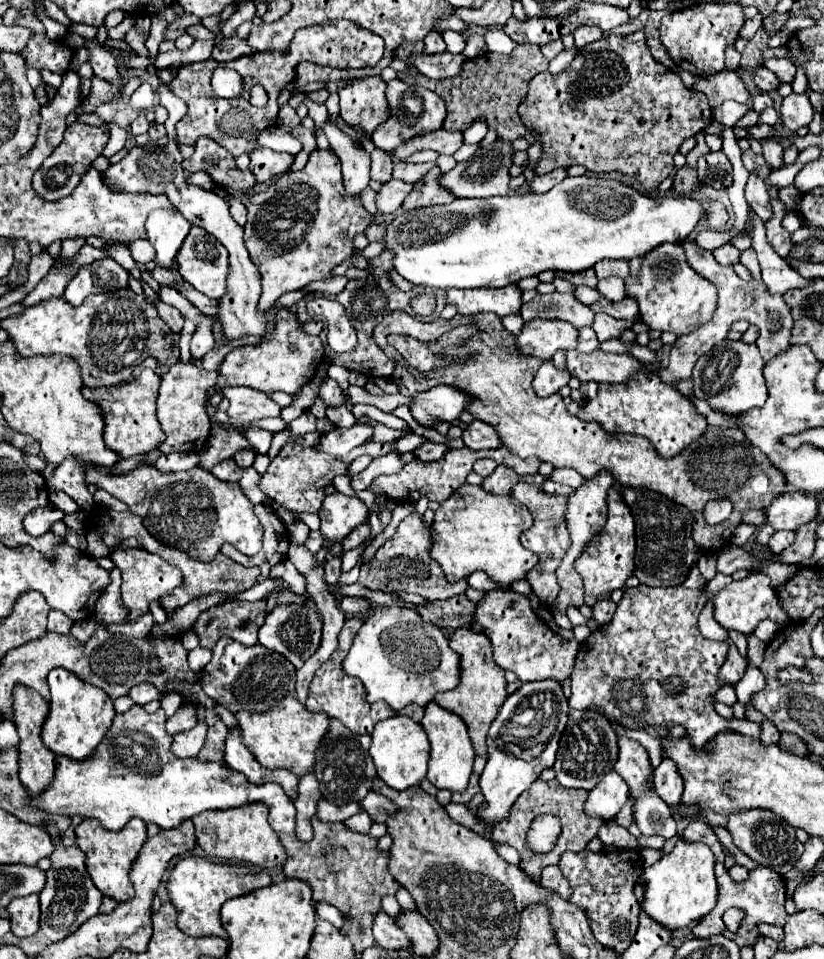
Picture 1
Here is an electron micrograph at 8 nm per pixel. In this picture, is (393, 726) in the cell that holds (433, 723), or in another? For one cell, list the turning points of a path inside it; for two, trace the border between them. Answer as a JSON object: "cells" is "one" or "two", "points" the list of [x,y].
{"cells":"two","points":[[420,722],[430,742],[430,760],[428,763],[427,778]]}

